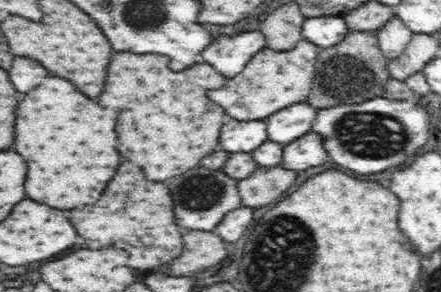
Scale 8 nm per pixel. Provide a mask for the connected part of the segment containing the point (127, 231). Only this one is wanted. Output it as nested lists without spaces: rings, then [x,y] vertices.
[[[121,164],[113,180],[107,184],[103,198],[81,210],[71,210],[69,220],[77,234],[85,238],[91,248],[113,246],[113,250],[125,250],[129,254],[127,266],[133,269],[149,270],[171,262],[179,256],[181,234],[173,218],[173,200],[165,184],[143,180],[137,164]]]

